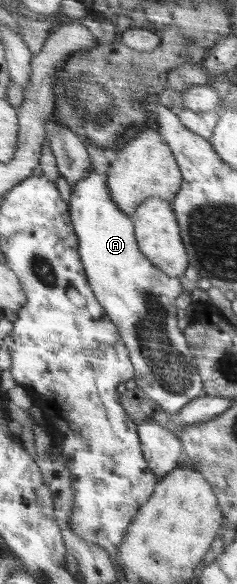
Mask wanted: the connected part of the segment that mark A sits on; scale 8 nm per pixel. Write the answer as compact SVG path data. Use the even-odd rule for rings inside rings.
M92 166L92 170L71 190L69 206L73 228L79 236L79 258L92 290L96 291L96 298L120 329L132 365L135 367L136 386L151 400L157 402L164 411L175 415L185 405L205 394L203 379L200 377L196 362L193 362L189 342L177 326L175 300L183 292L181 280L179 277L165 274L140 250L133 218L131 215L125 215L125 212L117 207L107 185L107 175L96 172L96 168Z

